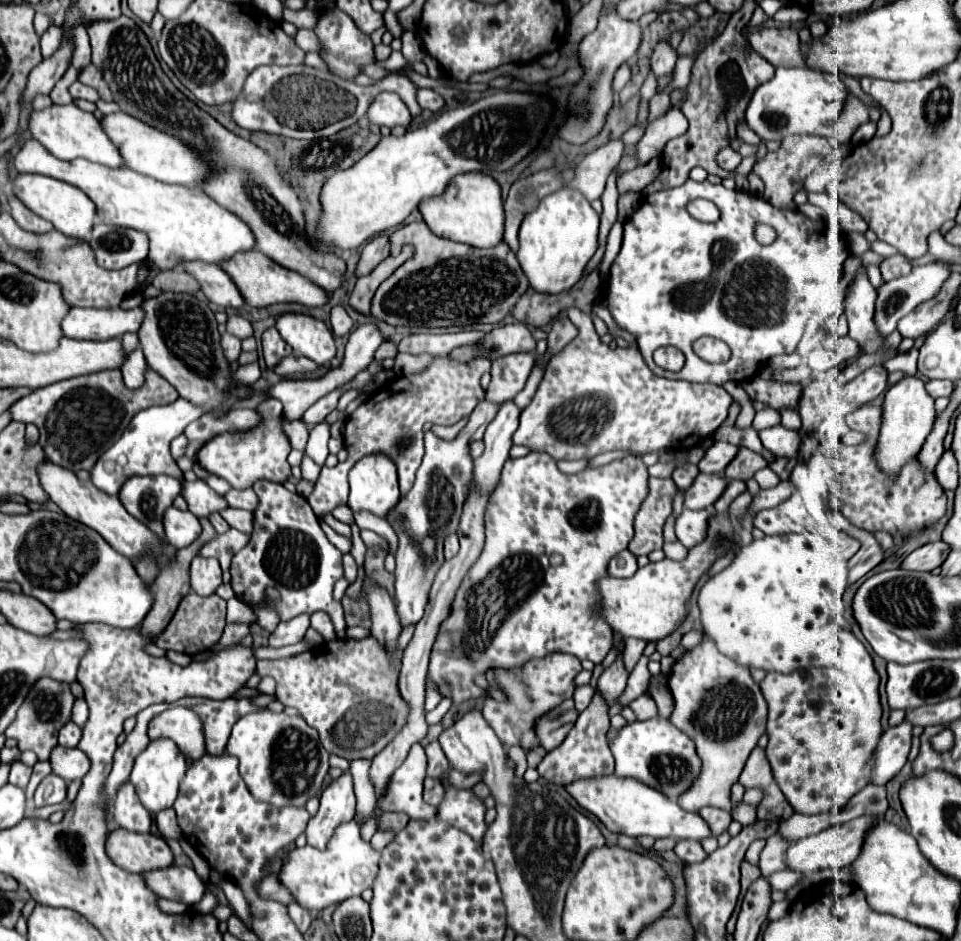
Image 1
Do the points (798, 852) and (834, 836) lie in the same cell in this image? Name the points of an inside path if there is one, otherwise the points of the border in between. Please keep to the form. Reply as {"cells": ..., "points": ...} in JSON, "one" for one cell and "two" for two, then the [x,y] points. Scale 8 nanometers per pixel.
{"cells":"one","points":[[816,843]]}

